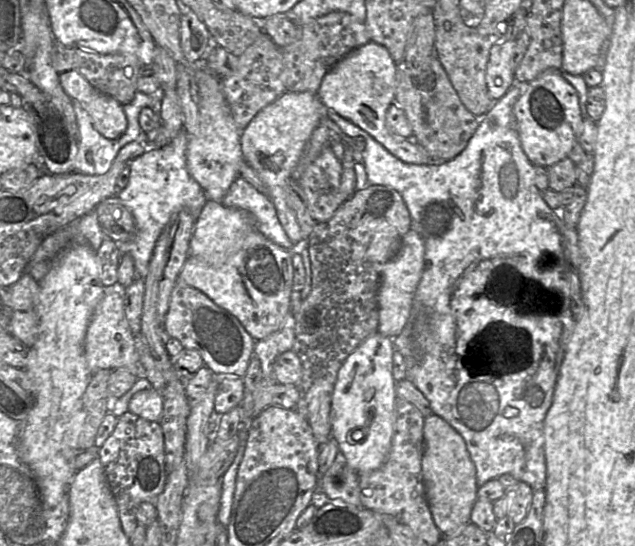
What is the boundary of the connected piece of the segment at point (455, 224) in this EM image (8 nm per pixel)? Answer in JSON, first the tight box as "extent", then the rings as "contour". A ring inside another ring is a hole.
{"extent":[328,83,575,490],"contour":[[[515,83],[501,99],[499,99],[491,110],[480,120],[479,125],[469,140],[464,150],[453,159],[444,163],[412,164],[406,163],[377,142],[371,135],[359,128],[353,122],[337,114],[332,109],[328,110],[328,117],[350,137],[361,136],[366,145],[363,154],[363,164],[366,169],[369,184],[379,184],[389,186],[398,191],[411,216],[411,228],[413,228],[422,238],[425,246],[424,269],[415,292],[416,305],[414,312],[402,332],[393,338],[394,348],[398,349],[403,355],[406,367],[406,377],[409,379],[426,397],[430,403],[433,414],[440,416],[447,421],[464,439],[470,458],[476,468],[477,488],[483,486],[487,481],[498,479],[503,474],[510,474],[520,482],[528,484],[533,490],[545,489],[546,485],[546,460],[545,460],[545,437],[544,420],[552,405],[554,390],[559,376],[560,368],[565,356],[567,344],[571,338],[575,320],[570,308],[569,292],[569,272],[565,273],[564,261],[565,252],[563,245],[563,222],[560,211],[552,210],[544,201],[542,192],[535,185],[534,168],[531,161],[522,149],[519,133],[514,117],[514,105],[521,94],[524,92],[524,85],[528,83]],[[518,274],[530,278],[530,286],[536,287],[539,284],[546,286],[549,291],[543,288],[543,299],[538,302],[529,301],[528,297],[518,294],[518,284],[522,281],[516,280]],[[500,298],[500,301],[507,302],[511,298],[515,300],[515,306],[488,307],[490,300]],[[522,301],[525,305],[536,305],[533,312],[521,311]],[[413,317],[427,318],[430,325],[430,338],[426,340],[425,350],[415,350],[415,341],[412,342],[410,336],[410,321]]]}

